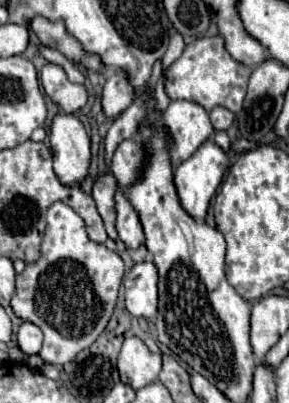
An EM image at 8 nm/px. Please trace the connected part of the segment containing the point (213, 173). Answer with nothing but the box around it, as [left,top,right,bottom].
[175,139,229,219]

